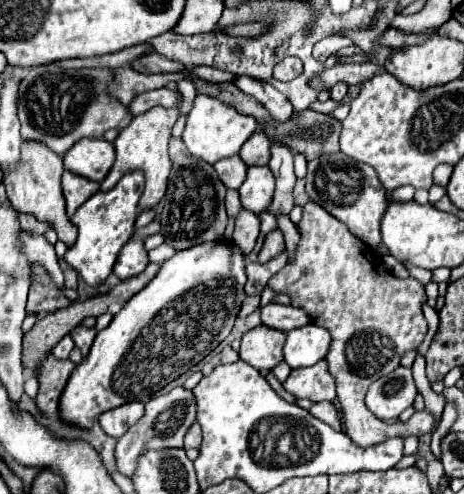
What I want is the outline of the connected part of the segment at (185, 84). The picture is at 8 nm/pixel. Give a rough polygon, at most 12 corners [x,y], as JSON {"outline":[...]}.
{"outline":[[191,81],[176,83],[183,95],[180,112],[187,115],[193,106],[197,91]]}

